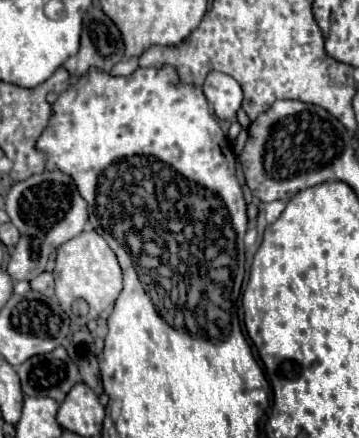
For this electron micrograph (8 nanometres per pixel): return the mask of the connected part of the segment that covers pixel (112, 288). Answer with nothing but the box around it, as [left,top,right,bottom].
[53,229,121,325]

